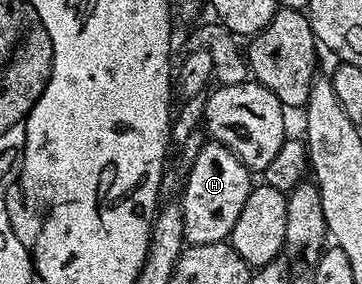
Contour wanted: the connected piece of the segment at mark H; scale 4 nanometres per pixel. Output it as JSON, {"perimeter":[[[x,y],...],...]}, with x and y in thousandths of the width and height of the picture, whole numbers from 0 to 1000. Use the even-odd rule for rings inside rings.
{"perimeter":[[[566,500],[522,577],[522,616],[511,623],[511,673],[500,697],[514,863],[608,859],[641,835],[649,782],[660,782],[660,739],[671,739],[671,711],[682,711],[688,694],[688,630],[688,595],[657,549],[627,528],[627,514]]]}

